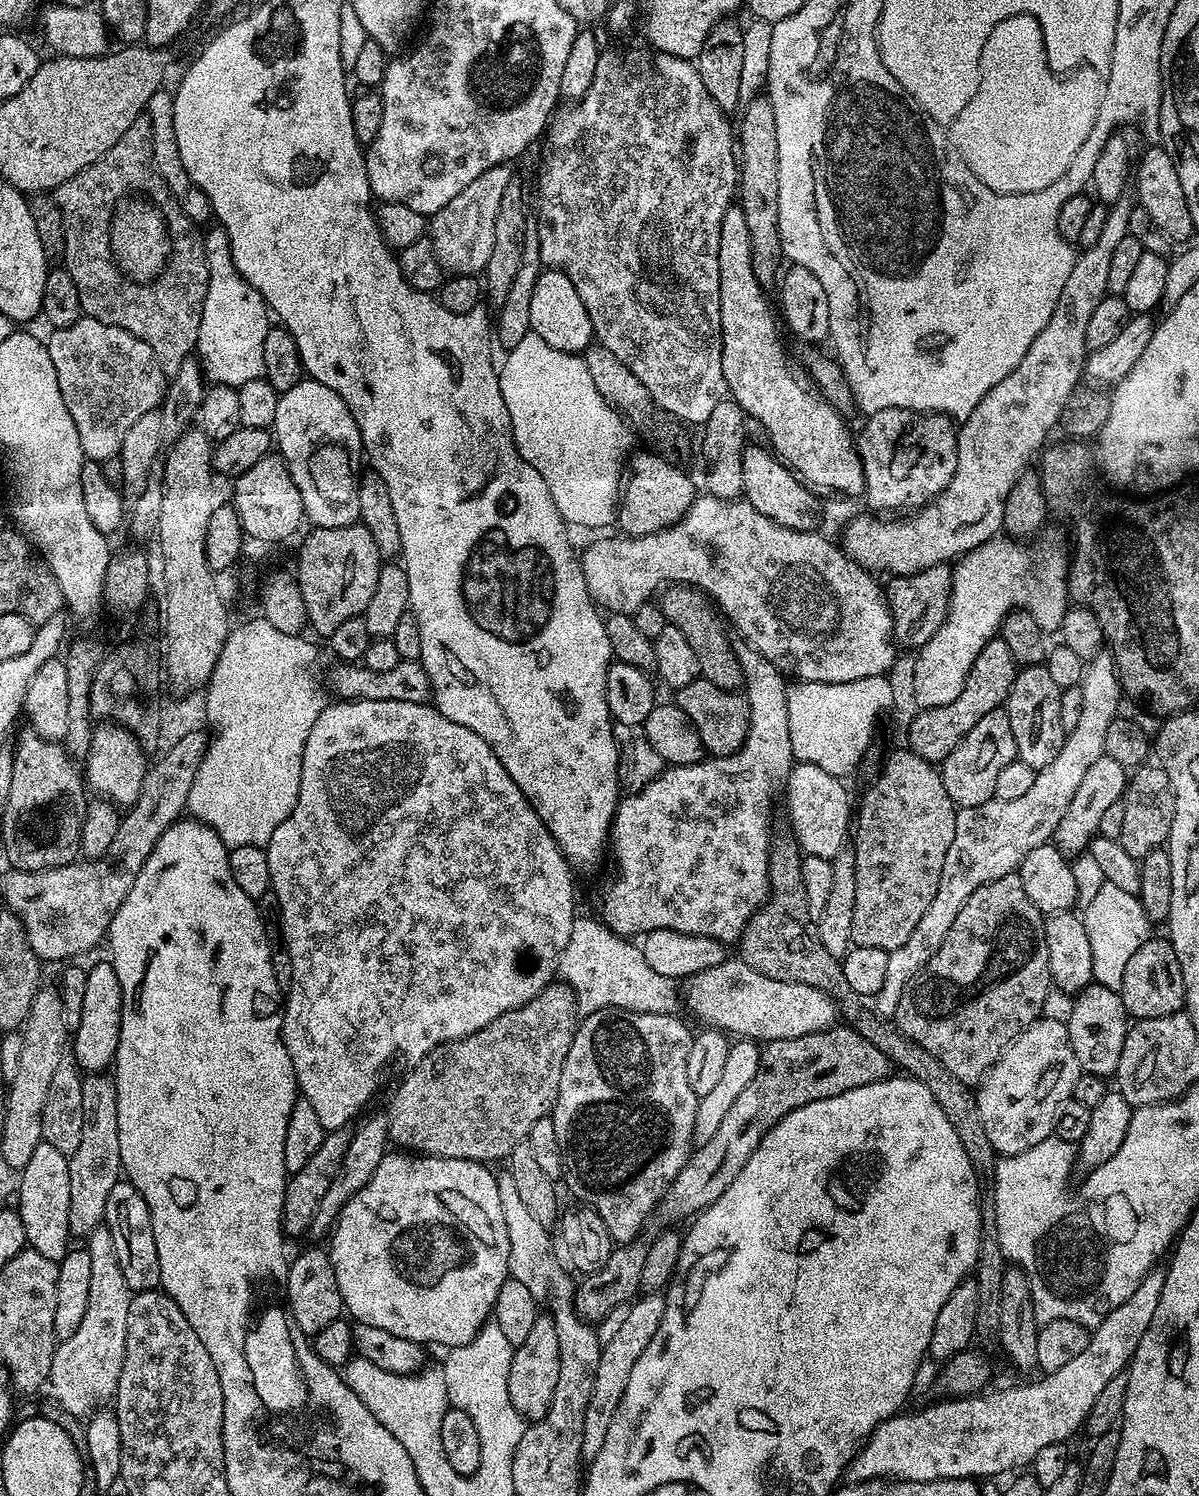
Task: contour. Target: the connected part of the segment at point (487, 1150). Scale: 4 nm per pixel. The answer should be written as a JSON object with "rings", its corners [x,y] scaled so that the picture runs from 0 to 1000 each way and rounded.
{"rings":[[[461,656],[456,660],[452,661],[444,668],[440,668],[434,674],[427,674],[422,678],[412,680],[409,686],[392,691],[389,694],[379,696],[378,698],[367,698],[361,703],[346,709],[344,717],[334,723],[324,738],[322,745],[324,747],[324,761],[331,768],[339,769],[344,771],[355,773],[368,773],[369,774],[385,774],[386,775],[399,775],[401,777],[420,776],[427,772],[427,769],[433,765],[440,763],[445,750],[458,745],[464,739],[465,734],[465,726],[469,723],[469,713],[472,710],[472,705],[475,705],[477,695],[482,686],[482,676],[479,663],[470,656]]]}

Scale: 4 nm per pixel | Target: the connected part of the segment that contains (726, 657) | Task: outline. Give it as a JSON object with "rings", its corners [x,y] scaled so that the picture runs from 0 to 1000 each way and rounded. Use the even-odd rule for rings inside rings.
{"rings":[[[564,389],[555,392],[550,396],[549,403],[555,408],[574,406],[572,424],[577,429],[579,437],[585,442],[586,454],[595,456],[595,459],[599,459],[606,463],[620,461],[621,451],[619,451],[617,441],[614,439],[614,434],[611,428],[607,428],[607,425],[604,423],[605,418],[602,416],[598,407],[592,403],[591,399],[588,398],[583,393],[578,393],[570,389]]]}

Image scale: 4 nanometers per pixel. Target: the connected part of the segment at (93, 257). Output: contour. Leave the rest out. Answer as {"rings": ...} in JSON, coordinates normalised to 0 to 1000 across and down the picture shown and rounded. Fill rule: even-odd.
{"rings":[[[123,80],[113,80],[110,86],[102,90],[100,96],[95,97],[87,105],[72,110],[65,116],[62,116],[62,119],[49,123],[45,126],[45,133],[52,140],[55,154],[55,178],[60,184],[67,186],[63,191],[68,209],[118,226],[118,229],[125,231],[138,252],[143,253],[148,250],[152,242],[163,235],[170,204],[168,197],[173,193],[173,176],[170,161],[165,159],[164,150],[152,141],[140,142],[140,147],[143,147],[143,155],[147,155],[147,166],[150,166],[150,168],[147,168],[147,174],[143,174],[143,179],[123,188],[119,193],[103,190],[96,180],[90,176],[88,156],[92,148],[92,140],[98,132],[107,128],[107,126],[120,126],[120,123],[123,123],[123,118],[128,113],[113,110],[110,105],[110,94],[123,94],[124,91]]]}

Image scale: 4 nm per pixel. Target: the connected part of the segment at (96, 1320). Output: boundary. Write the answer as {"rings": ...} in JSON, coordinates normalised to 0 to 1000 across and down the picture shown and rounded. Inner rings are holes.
{"rings":[[[88,820],[79,821],[72,827],[72,834],[75,838],[75,870],[72,870],[72,879],[68,880],[68,886],[58,892],[58,894],[49,896],[42,913],[40,925],[47,932],[47,936],[60,947],[76,947],[88,937],[97,932],[98,921],[102,918],[103,900],[105,900],[105,886],[108,881],[108,870],[111,864],[105,860],[105,854],[102,852],[102,846],[98,846],[98,838],[95,838],[95,828]]]}

